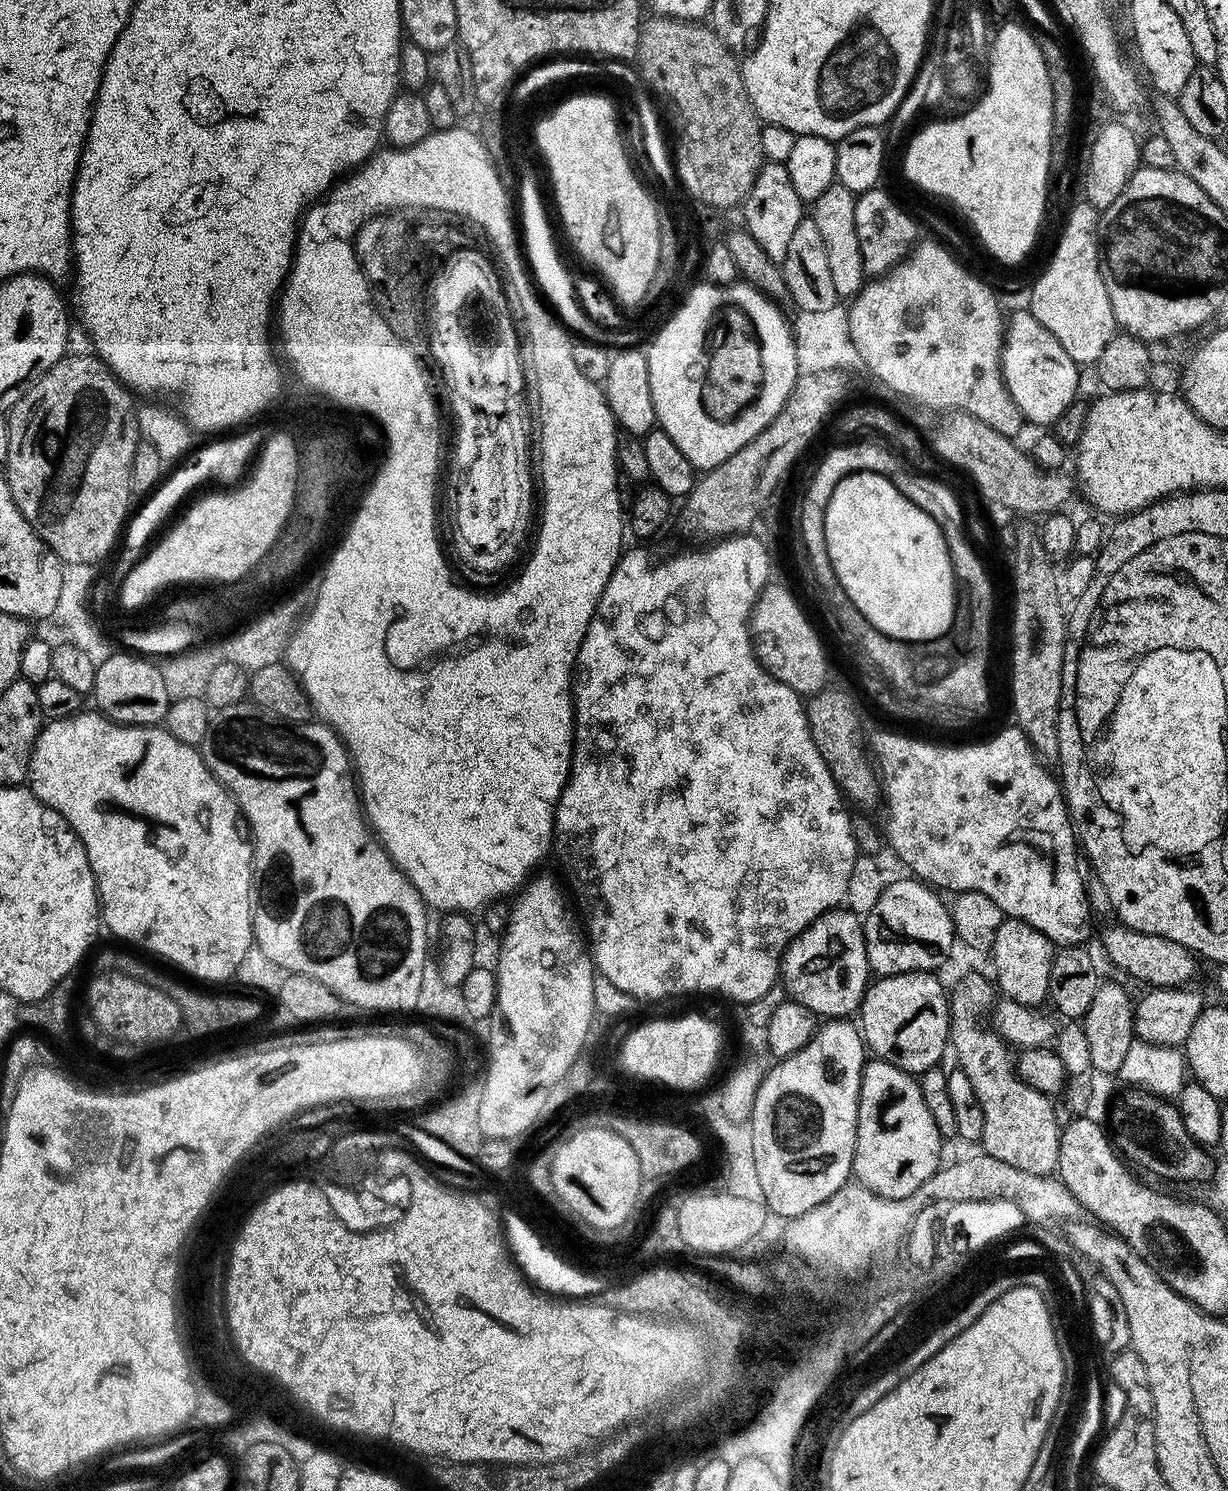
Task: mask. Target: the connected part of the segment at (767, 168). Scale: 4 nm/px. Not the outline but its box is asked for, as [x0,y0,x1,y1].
[742,163,806,262]

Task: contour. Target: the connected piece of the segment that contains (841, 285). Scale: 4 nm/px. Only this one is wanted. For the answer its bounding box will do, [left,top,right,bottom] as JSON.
[810,182,866,301]

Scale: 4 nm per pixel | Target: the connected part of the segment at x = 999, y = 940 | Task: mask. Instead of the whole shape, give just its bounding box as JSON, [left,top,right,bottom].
[990,918,1055,1007]

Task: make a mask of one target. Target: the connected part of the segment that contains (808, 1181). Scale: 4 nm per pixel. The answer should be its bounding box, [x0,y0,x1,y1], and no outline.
[750,1018,866,1217]

